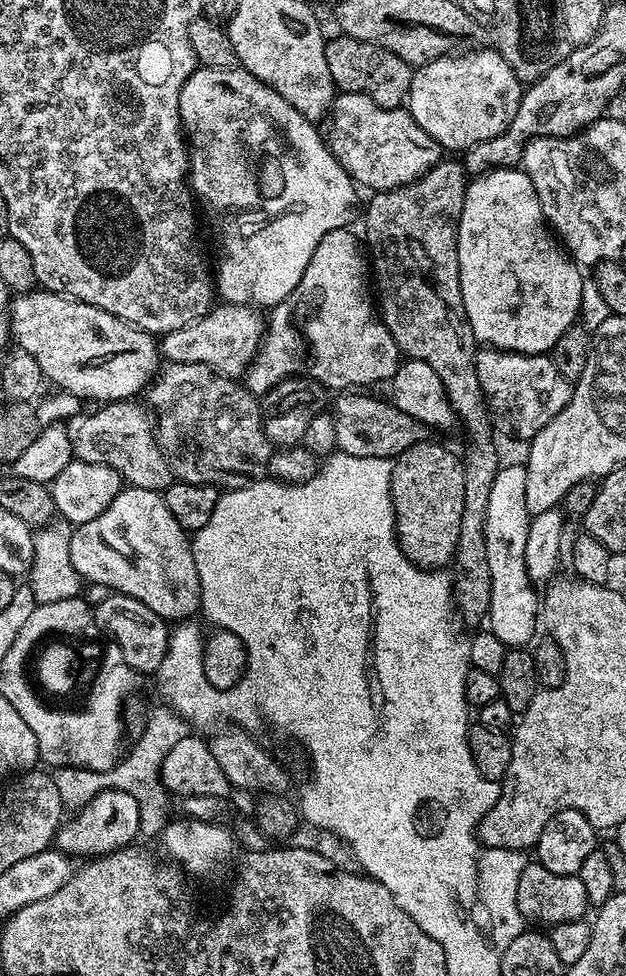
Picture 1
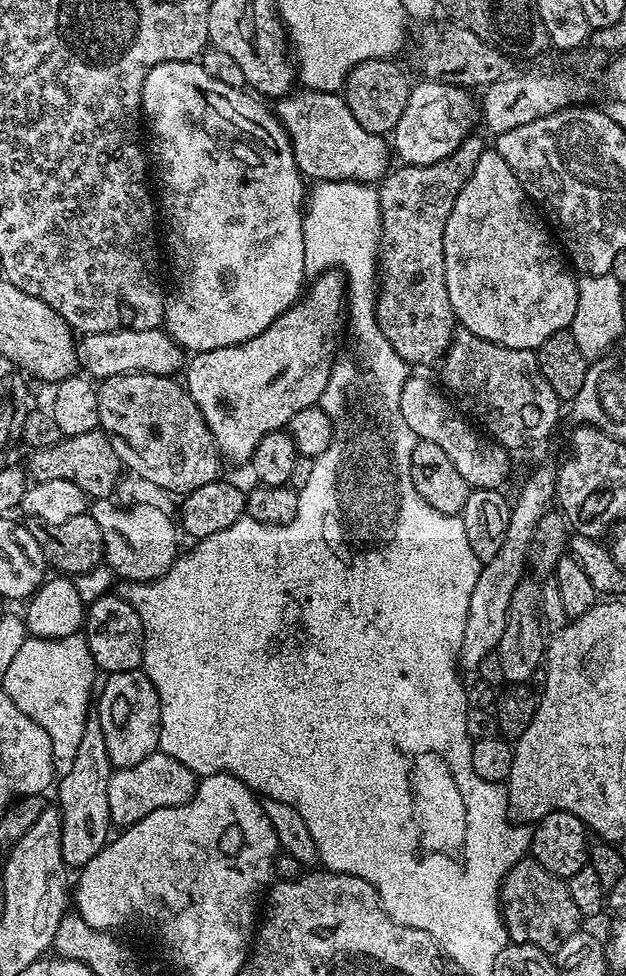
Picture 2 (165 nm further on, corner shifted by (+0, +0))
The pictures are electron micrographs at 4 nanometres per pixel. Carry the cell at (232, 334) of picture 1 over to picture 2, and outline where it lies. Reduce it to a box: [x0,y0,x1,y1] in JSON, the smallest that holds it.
[78,327,186,381]

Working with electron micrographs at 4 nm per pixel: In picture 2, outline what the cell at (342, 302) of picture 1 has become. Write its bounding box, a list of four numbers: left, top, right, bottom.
[186,270,346,461]

